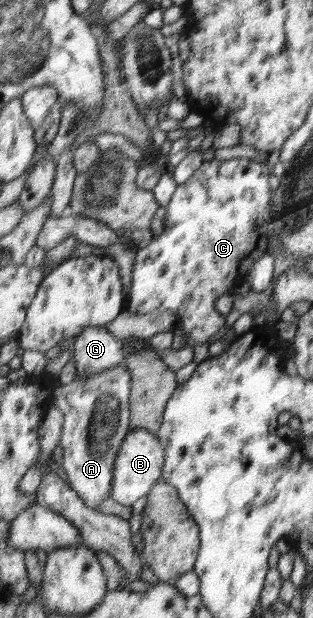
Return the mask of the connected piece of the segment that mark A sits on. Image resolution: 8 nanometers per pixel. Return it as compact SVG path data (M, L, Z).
M118 366L99 374L80 376L66 385L58 384L55 389L55 406L64 414L61 468L67 474L69 487L93 511L111 496L114 463L129 432L129 390L133 390L133 376Z

